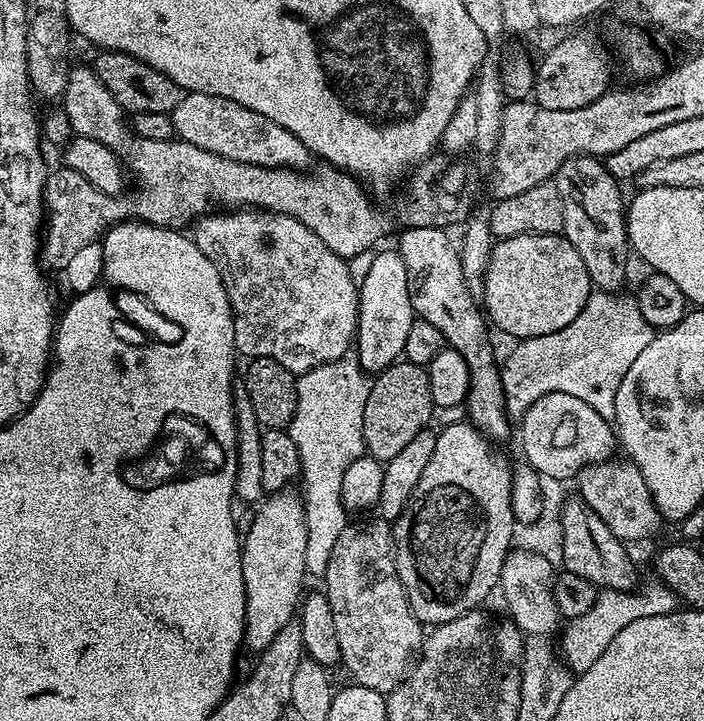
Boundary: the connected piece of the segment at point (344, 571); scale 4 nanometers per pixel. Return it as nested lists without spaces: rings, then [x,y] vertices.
[[[375,518],[376,520],[360,520],[350,522],[342,530],[342,534],[338,534],[338,542],[334,545],[334,552],[330,556],[328,569],[326,569],[322,577],[323,591],[329,600],[331,613],[334,614],[335,629],[338,630],[338,641],[341,646],[340,664],[342,668],[352,675],[351,679],[357,684],[364,687],[370,687],[383,694],[393,692],[399,684],[402,683],[405,676],[410,671],[410,665],[413,663],[414,657],[419,653],[422,647],[422,625],[420,620],[412,612],[410,602],[406,598],[406,590],[402,586],[402,582],[398,578],[398,570],[396,569],[396,556],[392,552],[392,524],[383,518]]]

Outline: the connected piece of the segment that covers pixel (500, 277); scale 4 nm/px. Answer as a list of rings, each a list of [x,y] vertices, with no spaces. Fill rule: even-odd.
[[[518,234],[514,238],[496,240],[492,245],[490,262],[484,275],[482,308],[495,331],[497,328],[508,336],[516,336],[517,341],[522,341],[538,338],[542,334],[554,334],[554,330],[570,326],[570,322],[582,314],[582,306],[586,306],[588,295],[593,291],[590,274],[586,274],[586,262],[582,262],[578,250],[570,246],[564,235]]]

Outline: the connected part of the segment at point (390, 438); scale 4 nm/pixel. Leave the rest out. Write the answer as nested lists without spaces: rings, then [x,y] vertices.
[[[404,358],[375,373],[370,386],[370,398],[366,398],[366,411],[362,414],[362,438],[367,455],[379,462],[395,458],[414,438],[414,434],[425,431],[431,425],[428,423],[432,420],[432,412],[434,405],[430,398],[430,378],[423,367],[411,364]]]

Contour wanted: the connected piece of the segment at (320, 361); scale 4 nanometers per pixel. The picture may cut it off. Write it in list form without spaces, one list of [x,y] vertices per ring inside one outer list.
[[[216,210],[199,217],[195,228],[198,250],[214,262],[224,283],[232,307],[236,351],[241,357],[274,358],[286,370],[299,374],[349,355],[360,313],[358,281],[350,274],[348,260],[334,254],[314,230],[293,216],[263,210]]]

